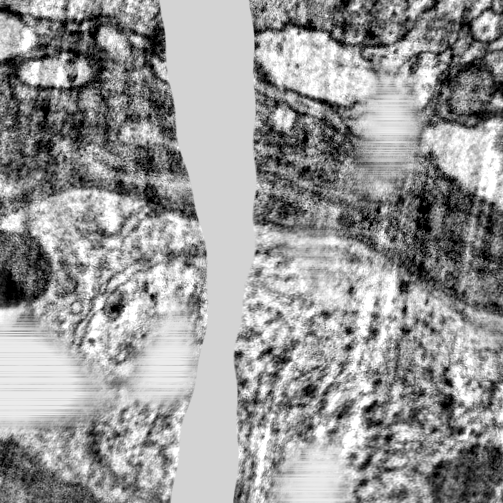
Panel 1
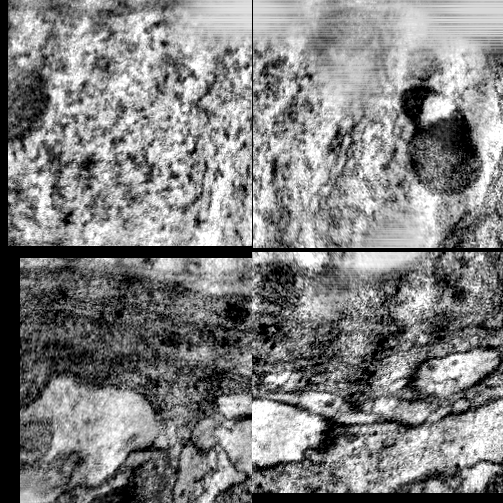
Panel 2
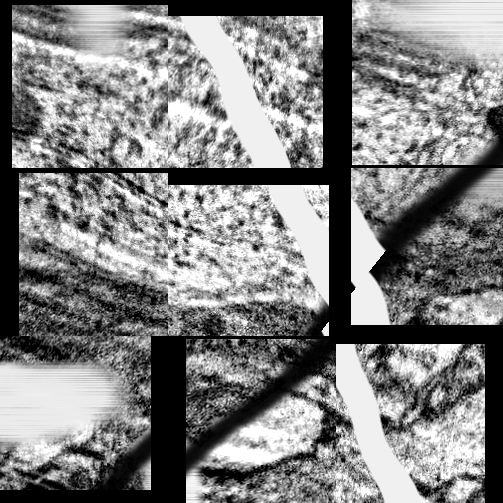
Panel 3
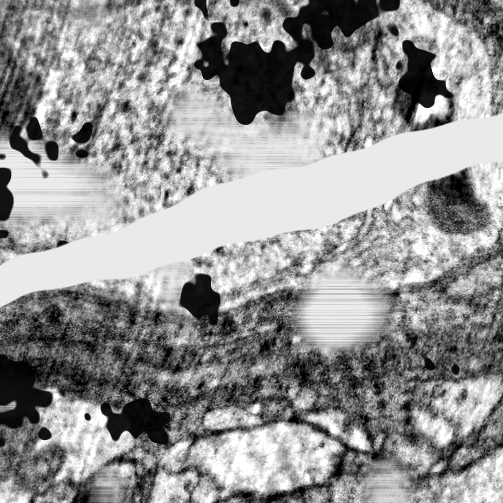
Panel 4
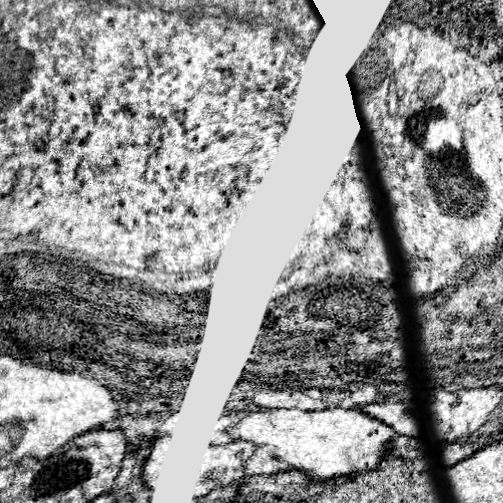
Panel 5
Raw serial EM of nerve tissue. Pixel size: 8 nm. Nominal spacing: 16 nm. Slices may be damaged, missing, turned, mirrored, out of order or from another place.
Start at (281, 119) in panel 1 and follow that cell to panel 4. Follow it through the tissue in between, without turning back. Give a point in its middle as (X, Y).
(305, 402)

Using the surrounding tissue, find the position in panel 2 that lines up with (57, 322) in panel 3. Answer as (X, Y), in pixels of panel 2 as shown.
(63, 312)

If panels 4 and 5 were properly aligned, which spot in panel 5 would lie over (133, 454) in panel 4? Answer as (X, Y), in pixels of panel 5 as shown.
(119, 422)

